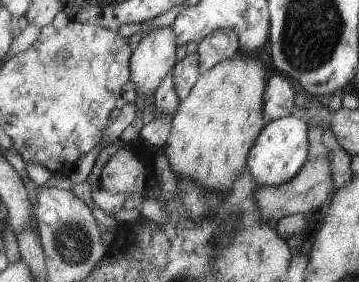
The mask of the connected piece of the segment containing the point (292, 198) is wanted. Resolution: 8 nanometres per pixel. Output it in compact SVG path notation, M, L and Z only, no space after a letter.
M330 158L307 161L300 170L299 175L289 183L279 187L259 187L256 200L259 211L262 213L262 220L268 223L269 220L281 221L283 218L298 214L311 214L320 208L321 204L335 194L336 188L331 176Z

